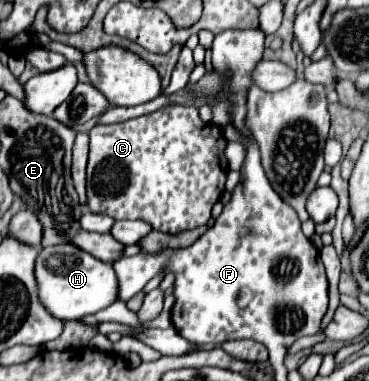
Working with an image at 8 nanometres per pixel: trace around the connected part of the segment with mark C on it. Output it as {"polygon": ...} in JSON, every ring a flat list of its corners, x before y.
{"polygon":[[163,107,155,113,123,123,95,125,89,131,89,137,91,151,87,165,87,197,91,211,105,213,113,219,141,219,155,231,171,235,185,229,195,229,209,221,213,205,225,191,227,139,223,137,223,129,201,121,195,107]]}

